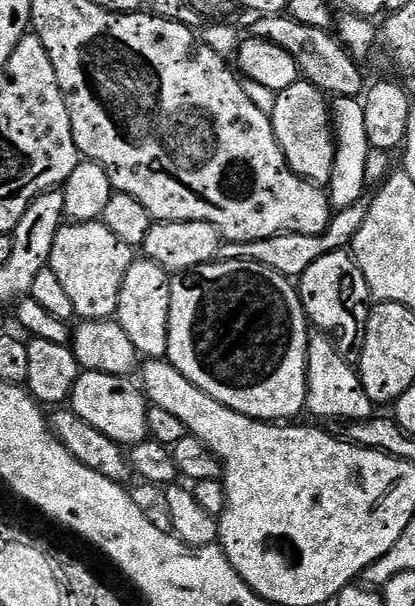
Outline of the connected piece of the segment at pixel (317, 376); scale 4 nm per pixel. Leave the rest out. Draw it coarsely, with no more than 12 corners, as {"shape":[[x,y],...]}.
{"shape":[[334,340],[307,345],[308,413],[370,420],[373,405]]}

